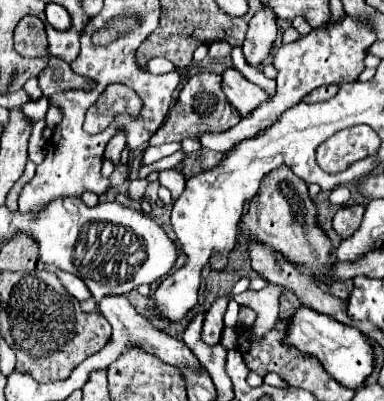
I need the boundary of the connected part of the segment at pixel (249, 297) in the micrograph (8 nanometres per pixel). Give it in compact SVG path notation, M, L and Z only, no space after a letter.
M268 285L259 291L246 290L246 292L234 296L234 300L238 304L250 306L258 314L256 322L250 326L252 340L260 340L260 336L266 336L276 326L276 322L278 322L278 298L280 298L281 293L280 287Z

